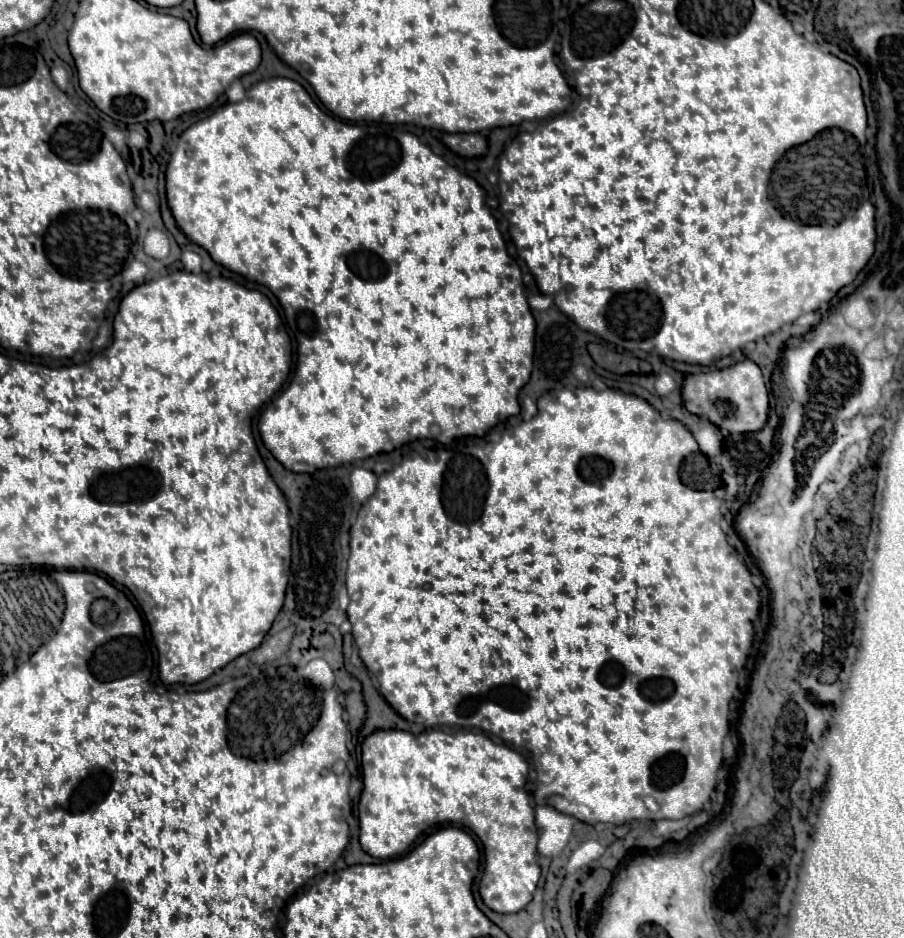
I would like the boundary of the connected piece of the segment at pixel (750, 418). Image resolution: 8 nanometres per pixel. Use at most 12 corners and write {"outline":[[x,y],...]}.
{"outline":[[750,359],[688,375],[682,405],[728,435],[760,431],[768,391]]}

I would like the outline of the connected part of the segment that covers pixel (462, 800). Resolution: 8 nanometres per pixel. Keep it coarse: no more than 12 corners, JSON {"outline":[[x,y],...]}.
{"outline":[[374,731],[360,845],[408,853],[436,825],[482,843],[482,901],[540,877],[528,763],[482,733]]}

